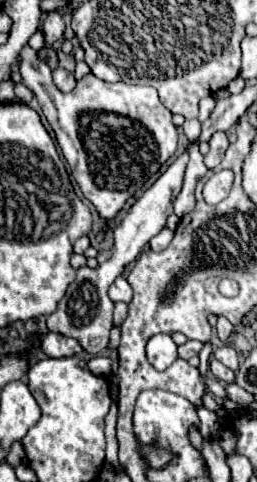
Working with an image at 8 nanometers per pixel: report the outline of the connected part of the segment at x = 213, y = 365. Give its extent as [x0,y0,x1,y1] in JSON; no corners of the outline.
[209,358,235,382]

